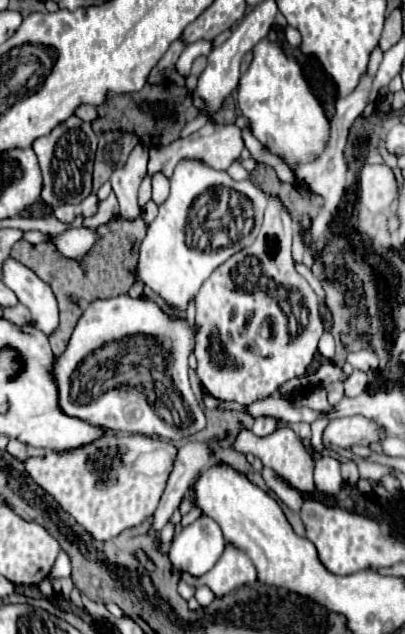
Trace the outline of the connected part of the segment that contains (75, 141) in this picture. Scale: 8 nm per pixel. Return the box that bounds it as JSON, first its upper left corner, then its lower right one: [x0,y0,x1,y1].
[32,116,96,208]

